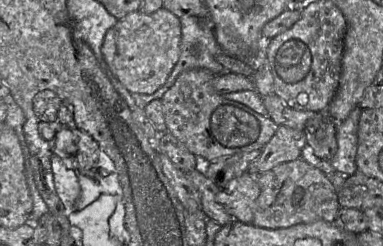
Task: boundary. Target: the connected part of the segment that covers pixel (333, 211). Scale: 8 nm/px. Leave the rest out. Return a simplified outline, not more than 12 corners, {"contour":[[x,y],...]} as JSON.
{"contour":[[301,157],[257,178],[253,225],[337,221],[330,177]]}

